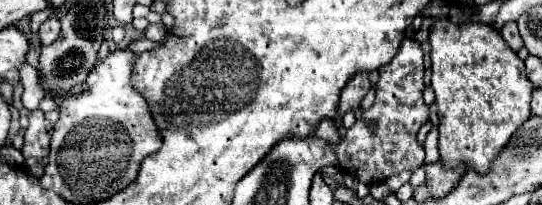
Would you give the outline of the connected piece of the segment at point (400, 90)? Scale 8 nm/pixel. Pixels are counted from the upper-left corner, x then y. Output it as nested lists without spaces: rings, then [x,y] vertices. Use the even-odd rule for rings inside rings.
[[[404,38],[398,54],[380,68],[380,80],[376,84],[376,100],[374,104],[362,112],[362,118],[346,130],[340,142],[330,144],[332,152],[338,158],[338,166],[360,178],[364,184],[384,182],[382,178],[390,178],[404,170],[414,172],[424,164],[424,146],[418,144],[416,134],[420,126],[428,120],[428,108],[424,106],[422,92],[424,92],[424,64],[422,64],[422,48],[418,42]],[[374,120],[378,124],[376,132],[372,134],[366,128],[366,122]]]

